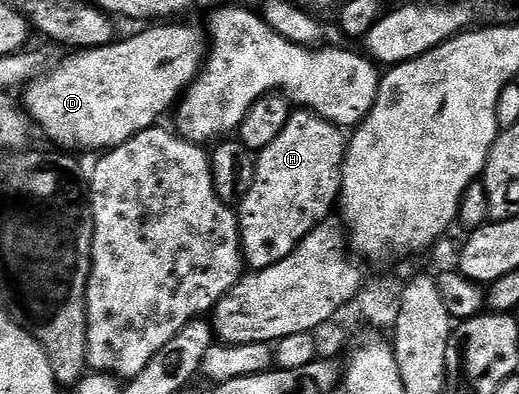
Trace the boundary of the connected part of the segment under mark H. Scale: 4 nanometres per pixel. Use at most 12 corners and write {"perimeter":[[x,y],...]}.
{"perimeter":[[307,108],[256,158],[241,255],[284,260],[340,196],[345,131]]}

